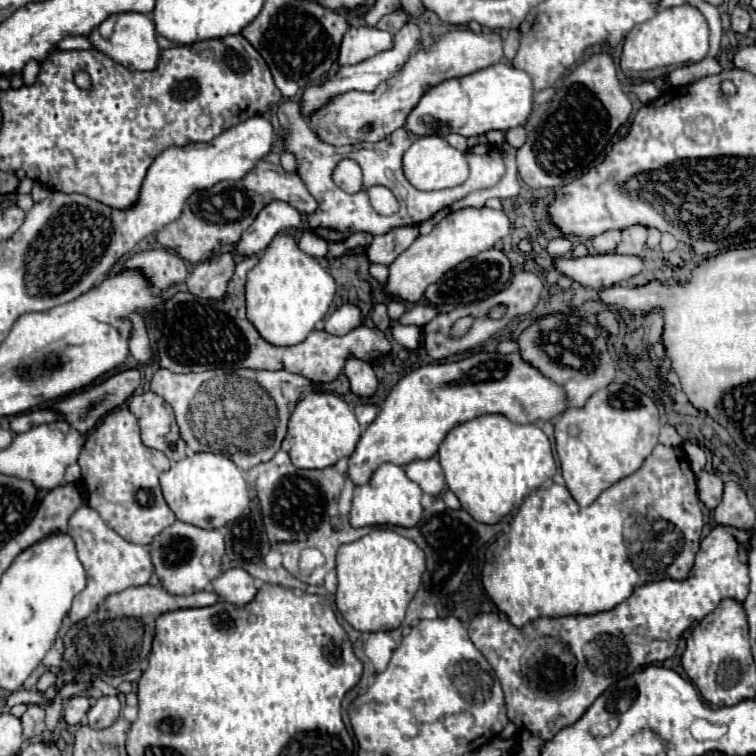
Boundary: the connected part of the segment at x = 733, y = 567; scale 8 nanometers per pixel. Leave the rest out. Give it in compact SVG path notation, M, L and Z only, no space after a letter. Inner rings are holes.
M716 526L702 540L700 550L696 552L696 562L686 580L664 578L652 584L644 584L642 588L636 588L628 600L624 600L622 604L618 604L616 608L608 612L600 612L592 616L556 618L556 620L540 622L540 626L528 624L526 628L514 628L508 620L502 620L498 614L476 616L468 626L468 634L474 646L492 664L496 676L502 682L508 718L514 724L522 724L540 742L548 740L560 728L578 720L578 716L582 716L588 710L588 706L606 688L612 686L612 682L616 680L614 676L626 678L648 664L670 658L676 652L676 644L682 632L692 622L702 620L706 614L710 614L722 602L722 598L744 602L750 590L748 588L750 586L748 550L746 550L748 534L744 532L744 554L740 556L740 542L730 532L742 532L742 530L736 530L730 526ZM530 634L556 636L556 638L562 638L562 642L570 644L570 650L578 660L574 668L574 676L576 676L574 688L564 690L552 698L540 698L528 688L528 684L520 676L522 674L520 658L524 654L524 648L528 646ZM604 666L608 666L608 674Z

